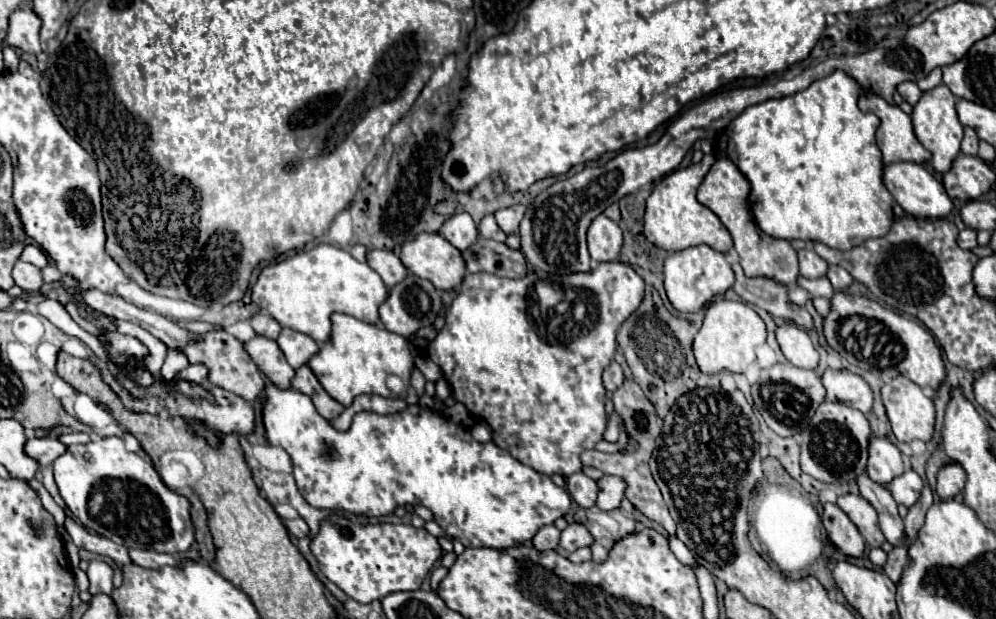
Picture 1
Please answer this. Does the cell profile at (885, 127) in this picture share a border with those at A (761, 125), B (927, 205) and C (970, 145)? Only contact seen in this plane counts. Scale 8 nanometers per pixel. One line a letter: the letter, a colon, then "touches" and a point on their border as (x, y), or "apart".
A: touches (877, 127)
B: touches (906, 161)
C: apart

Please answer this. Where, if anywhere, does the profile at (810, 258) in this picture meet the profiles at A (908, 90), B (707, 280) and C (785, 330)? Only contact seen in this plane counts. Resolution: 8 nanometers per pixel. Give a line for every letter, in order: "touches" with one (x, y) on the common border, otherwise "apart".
A: apart
B: apart
C: apart

